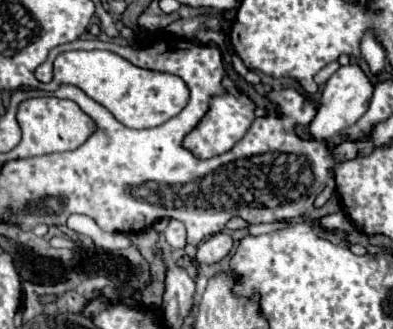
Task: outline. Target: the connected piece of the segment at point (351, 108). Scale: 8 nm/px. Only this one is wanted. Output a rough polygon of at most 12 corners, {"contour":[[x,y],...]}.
{"contour":[[349,63],[327,81],[309,133],[329,139],[367,113],[373,83]]}

